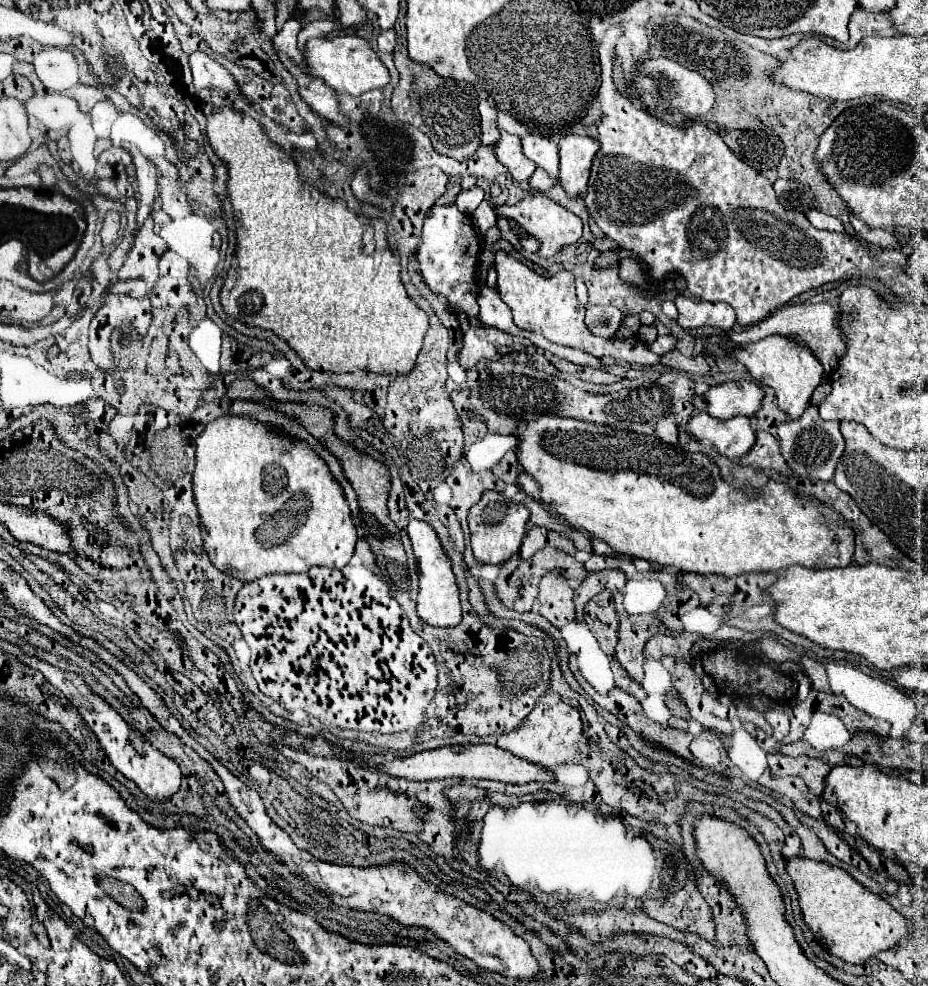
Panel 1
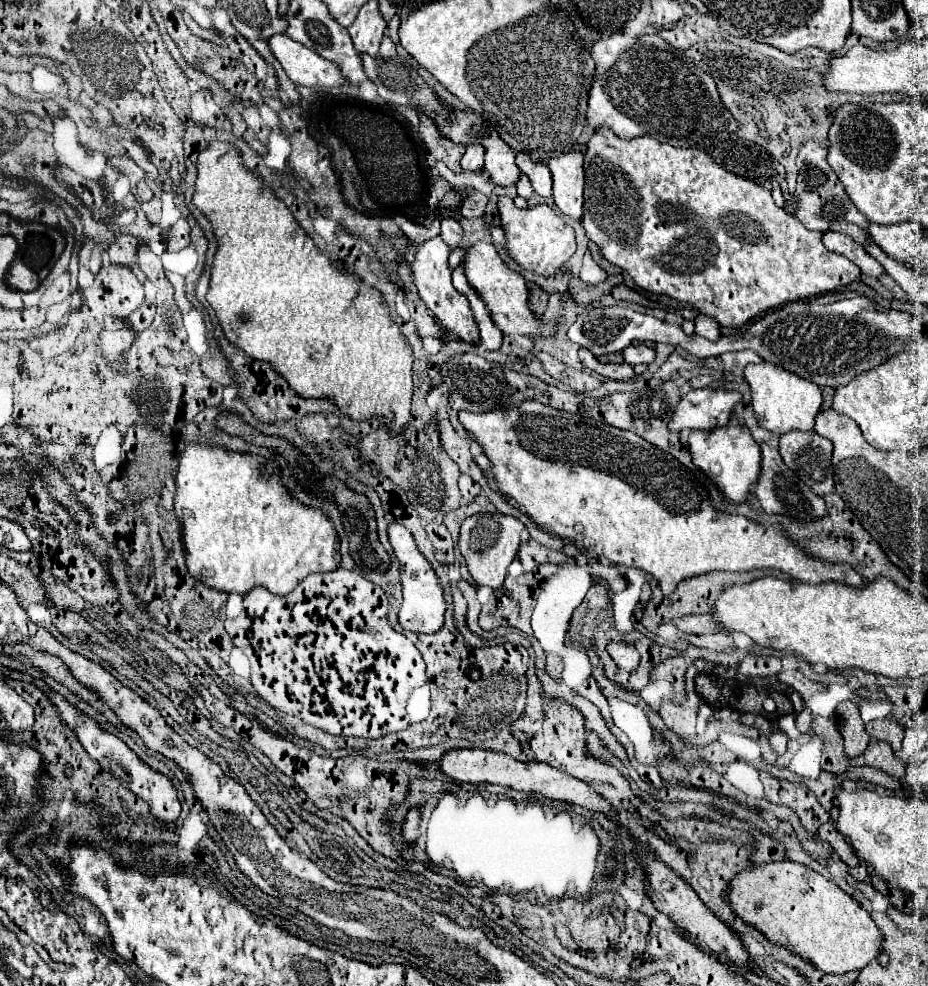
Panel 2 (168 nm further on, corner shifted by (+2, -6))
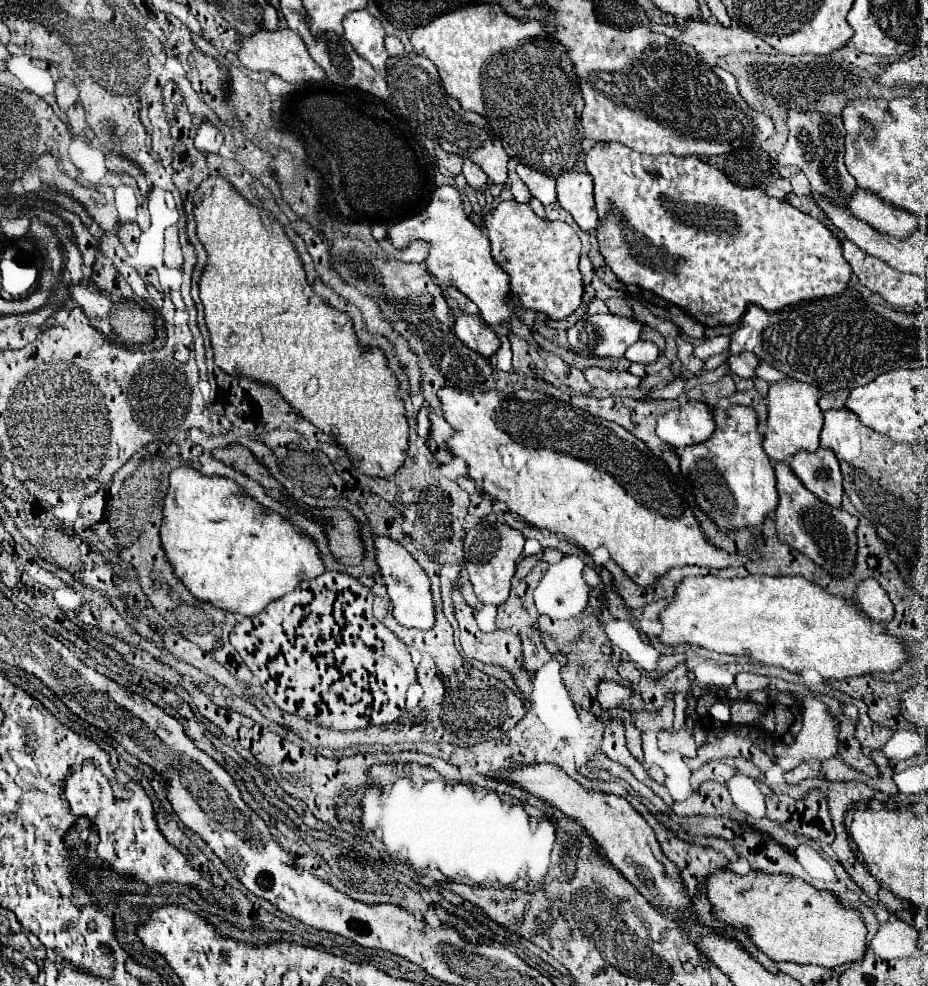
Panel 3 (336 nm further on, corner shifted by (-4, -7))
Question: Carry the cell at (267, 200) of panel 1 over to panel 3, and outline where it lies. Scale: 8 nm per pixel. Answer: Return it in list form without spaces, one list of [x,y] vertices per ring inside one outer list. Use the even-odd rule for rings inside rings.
[[[207,178],[207,180],[203,180],[197,192],[205,192],[205,190],[211,190],[213,194],[207,200],[203,200],[201,204],[197,204],[193,208],[193,214],[195,214],[195,222],[197,222],[197,238],[203,244],[203,248],[207,250],[207,264],[205,264],[201,280],[199,280],[199,290],[201,290],[201,302],[205,306],[205,324],[209,328],[215,364],[223,372],[227,372],[231,376],[245,376],[245,378],[249,378],[249,380],[253,380],[257,384],[265,384],[265,386],[275,388],[299,416],[307,418],[317,430],[329,434],[349,454],[349,460],[351,460],[357,474],[371,476],[371,478],[391,478],[391,476],[395,476],[395,472],[403,466],[403,462],[407,458],[407,432],[409,432],[409,426],[407,426],[407,420],[405,420],[405,406],[397,398],[397,380],[395,380],[393,372],[387,368],[387,360],[385,360],[383,352],[381,350],[361,350],[361,346],[359,346],[359,342],[355,338],[355,332],[353,332],[351,318],[347,314],[331,308],[329,304],[325,304],[311,290],[311,286],[305,280],[305,272],[303,272],[303,266],[301,266],[301,260],[299,260],[299,256],[295,252],[293,242],[287,238],[283,226],[269,212],[251,206],[245,198],[241,198],[229,186],[229,182],[225,178]]]

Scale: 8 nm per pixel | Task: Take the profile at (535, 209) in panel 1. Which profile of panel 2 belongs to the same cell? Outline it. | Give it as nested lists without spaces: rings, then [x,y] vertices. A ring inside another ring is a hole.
[[[499,197],[501,227],[507,237],[507,253],[527,271],[543,277],[553,277],[575,253],[575,231],[549,205],[541,203],[527,209],[517,209],[511,197]]]

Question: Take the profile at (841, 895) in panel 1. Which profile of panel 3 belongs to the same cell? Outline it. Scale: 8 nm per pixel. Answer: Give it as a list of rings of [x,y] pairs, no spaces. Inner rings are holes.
[[[715,870],[705,880],[705,896],[711,902],[711,914],[715,920],[749,934],[753,944],[775,962],[819,964],[825,968],[835,968],[863,958],[867,930],[863,922],[859,922],[859,914],[855,914],[855,910],[843,910],[843,906],[839,906],[839,902],[835,902],[831,894],[815,890],[801,878],[785,874],[765,874],[755,870],[745,876],[737,876],[729,870]]]

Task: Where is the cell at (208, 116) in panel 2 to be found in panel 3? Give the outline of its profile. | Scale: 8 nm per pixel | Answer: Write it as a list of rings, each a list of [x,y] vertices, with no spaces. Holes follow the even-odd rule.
[[[203,124],[199,130],[197,130],[197,136],[195,136],[195,148],[203,154],[217,154],[219,148],[223,144],[223,136],[221,132],[211,126],[211,124]]]

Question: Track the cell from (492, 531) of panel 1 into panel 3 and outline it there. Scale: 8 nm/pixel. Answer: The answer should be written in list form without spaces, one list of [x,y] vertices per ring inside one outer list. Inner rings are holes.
[[[481,522],[473,530],[467,532],[467,536],[463,540],[465,570],[469,574],[469,580],[475,588],[477,598],[483,604],[499,606],[507,600],[517,560],[523,554],[523,544],[525,544],[525,536],[519,530],[513,530],[511,526],[501,524],[501,522],[497,522],[497,524]]]

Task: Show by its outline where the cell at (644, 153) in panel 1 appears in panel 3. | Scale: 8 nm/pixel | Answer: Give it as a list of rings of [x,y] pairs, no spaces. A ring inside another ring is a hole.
[[[599,142],[587,152],[585,164],[587,164],[587,172],[593,176],[593,182],[595,182],[595,204],[599,212],[597,240],[599,240],[599,248],[601,248],[601,256],[605,258],[605,264],[613,270],[619,282],[627,286],[633,284],[653,292],[655,296],[683,308],[687,314],[693,314],[693,318],[703,326],[735,324],[737,320],[745,316],[745,312],[753,304],[761,306],[765,312],[777,312],[783,306],[791,306],[803,300],[813,300],[823,296],[835,296],[847,288],[847,282],[851,278],[851,266],[847,266],[847,260],[841,254],[841,242],[825,224],[821,224],[817,218],[811,218],[809,214],[803,214],[801,210],[793,208],[785,200],[771,198],[759,188],[741,188],[731,184],[725,174],[721,174],[717,168],[713,168],[707,162],[701,162],[697,156],[673,156],[673,154],[645,156],[623,146],[621,142]]]

